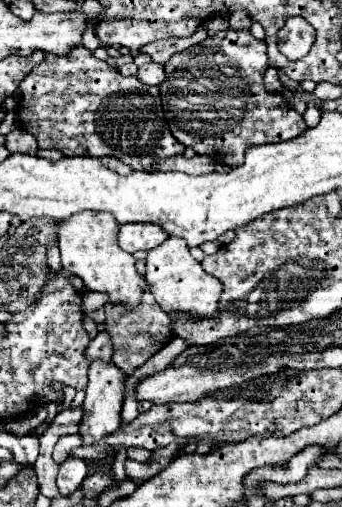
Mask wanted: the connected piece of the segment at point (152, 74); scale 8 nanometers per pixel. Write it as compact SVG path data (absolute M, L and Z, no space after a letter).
M146 63L142 67L138 67L136 77L144 83L144 85L160 85L160 81L164 81L164 69L158 63Z

